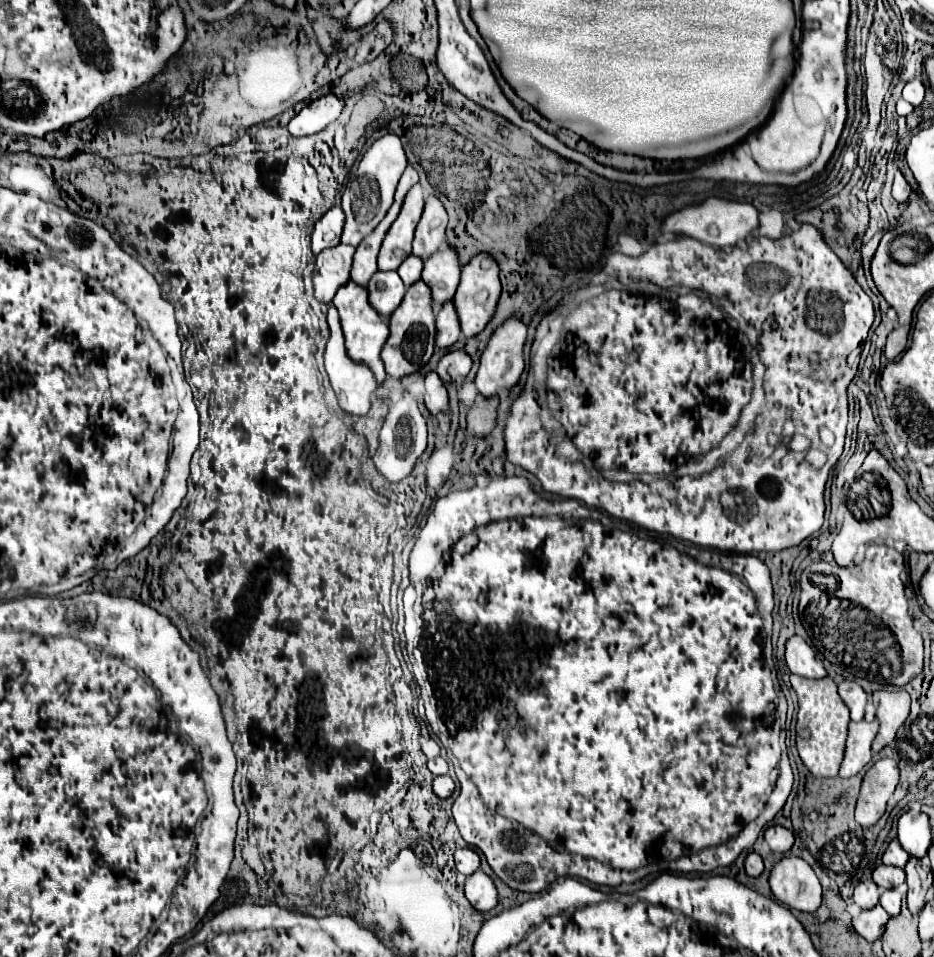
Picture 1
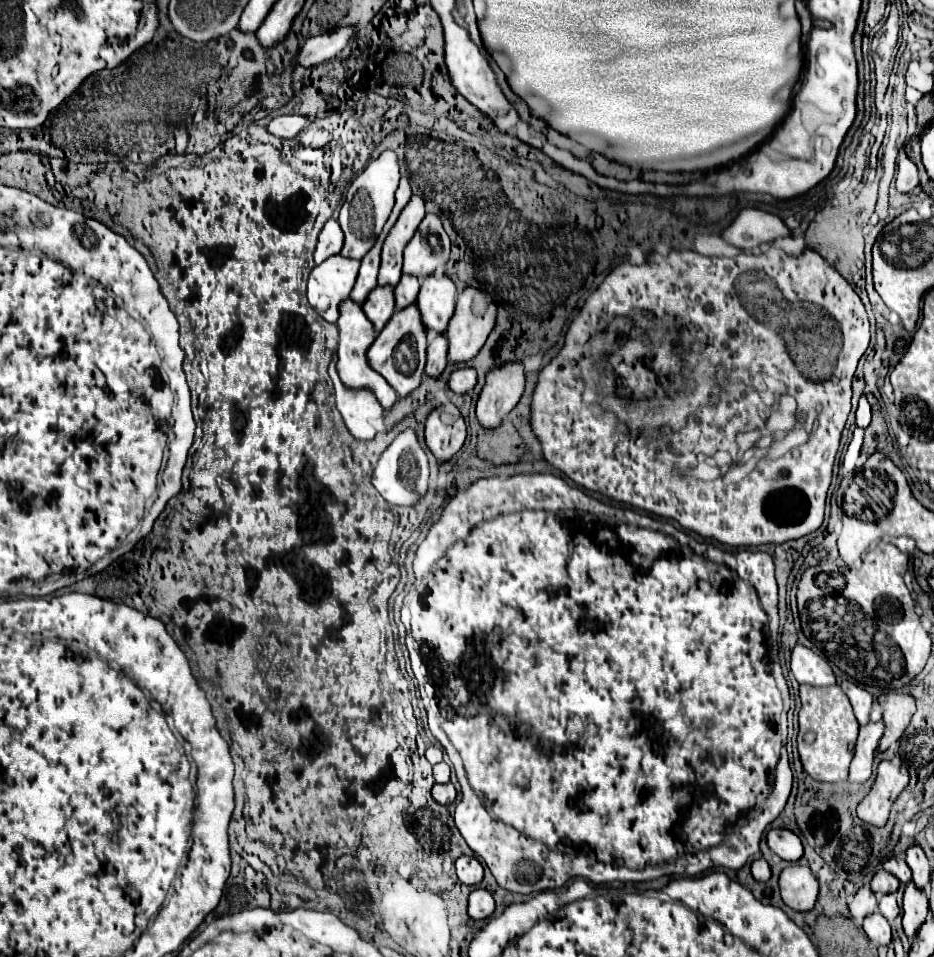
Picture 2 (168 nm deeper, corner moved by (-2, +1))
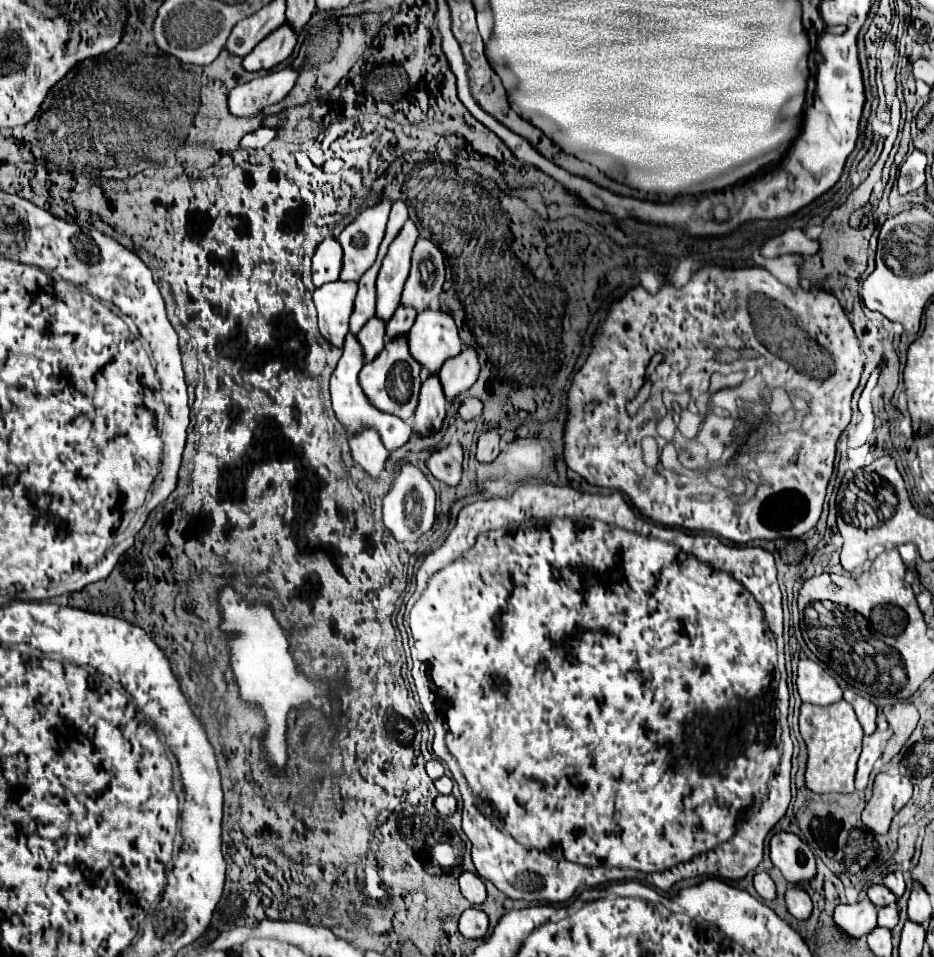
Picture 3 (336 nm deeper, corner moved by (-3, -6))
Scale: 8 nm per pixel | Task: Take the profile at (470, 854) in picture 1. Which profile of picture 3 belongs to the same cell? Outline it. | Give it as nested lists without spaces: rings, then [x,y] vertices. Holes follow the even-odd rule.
[[[463,873],[463,875],[459,877],[459,885],[461,885],[463,897],[465,897],[471,905],[479,907],[479,905],[485,901],[487,891],[485,891],[483,881],[481,881],[477,875],[473,875],[473,873]]]

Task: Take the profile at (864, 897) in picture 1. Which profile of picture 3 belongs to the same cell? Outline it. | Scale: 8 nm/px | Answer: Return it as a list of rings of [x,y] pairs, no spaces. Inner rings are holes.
[[[863,899],[853,905],[837,905],[833,921],[845,935],[861,939],[877,927],[877,911],[869,899]]]

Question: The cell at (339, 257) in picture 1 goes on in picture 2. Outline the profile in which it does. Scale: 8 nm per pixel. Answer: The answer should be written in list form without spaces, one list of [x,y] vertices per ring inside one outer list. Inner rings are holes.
[[[336,254],[312,268],[308,278],[308,302],[324,320],[338,320],[338,304],[348,298],[354,288],[358,266],[358,260]]]

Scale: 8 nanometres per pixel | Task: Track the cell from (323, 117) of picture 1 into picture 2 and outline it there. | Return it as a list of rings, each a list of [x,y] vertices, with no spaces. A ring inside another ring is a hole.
[[[276,116],[268,124],[268,132],[280,136],[280,138],[294,138],[298,136],[306,126],[310,124],[308,116]]]

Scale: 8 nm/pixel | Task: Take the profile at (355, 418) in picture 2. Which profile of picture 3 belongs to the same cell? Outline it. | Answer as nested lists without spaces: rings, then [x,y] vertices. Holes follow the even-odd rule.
[[[363,431],[361,435],[351,437],[349,447],[353,461],[359,463],[367,475],[371,475],[373,479],[379,479],[383,475],[389,451],[383,447],[375,431]]]

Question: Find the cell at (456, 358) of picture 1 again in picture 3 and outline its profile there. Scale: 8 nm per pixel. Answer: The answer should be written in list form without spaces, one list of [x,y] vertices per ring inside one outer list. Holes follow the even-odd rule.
[[[473,397],[465,399],[459,407],[459,417],[463,421],[473,421],[473,419],[481,417],[481,413],[483,413],[483,403],[479,399],[473,399]]]

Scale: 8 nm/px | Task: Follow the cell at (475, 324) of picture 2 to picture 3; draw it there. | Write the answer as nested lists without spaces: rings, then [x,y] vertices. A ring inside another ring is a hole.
[[[471,347],[461,351],[461,355],[457,355],[455,359],[445,361],[443,369],[439,371],[439,381],[445,391],[447,403],[453,403],[457,397],[467,393],[477,381],[477,375],[479,375],[479,361],[477,353]]]

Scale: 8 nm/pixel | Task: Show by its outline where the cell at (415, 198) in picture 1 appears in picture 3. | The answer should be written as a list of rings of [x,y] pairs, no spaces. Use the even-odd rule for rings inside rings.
[[[409,219],[389,247],[377,277],[377,317],[389,321],[399,307],[401,291],[411,267],[411,251],[417,241],[417,227]]]

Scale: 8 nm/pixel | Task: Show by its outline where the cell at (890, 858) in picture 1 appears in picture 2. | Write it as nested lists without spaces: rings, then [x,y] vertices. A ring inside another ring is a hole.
[[[892,856],[890,860],[886,860],[884,870],[892,872],[902,884],[908,884],[910,878],[912,878],[912,870],[908,868],[908,864],[906,864],[906,860],[902,856]]]

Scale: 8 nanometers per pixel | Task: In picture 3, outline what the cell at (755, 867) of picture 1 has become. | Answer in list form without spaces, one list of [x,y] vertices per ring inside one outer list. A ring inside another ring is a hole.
[[[757,873],[755,879],[753,879],[753,885],[755,885],[755,891],[759,893],[759,897],[767,899],[767,901],[773,901],[775,899],[775,883],[771,881],[771,877],[767,873]]]

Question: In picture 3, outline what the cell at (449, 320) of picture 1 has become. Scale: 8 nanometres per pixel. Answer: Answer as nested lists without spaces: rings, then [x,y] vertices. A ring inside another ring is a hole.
[[[437,375],[427,377],[427,381],[421,385],[419,393],[419,405],[415,409],[415,423],[413,429],[423,439],[439,433],[443,419],[445,419],[445,397],[441,391],[441,381]]]

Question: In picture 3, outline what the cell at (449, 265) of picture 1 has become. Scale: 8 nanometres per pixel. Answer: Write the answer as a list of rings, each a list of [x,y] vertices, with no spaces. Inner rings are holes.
[[[421,311],[407,335],[411,357],[425,369],[427,375],[439,373],[447,359],[461,353],[461,339],[449,313]]]

